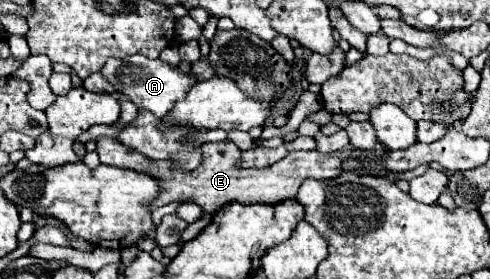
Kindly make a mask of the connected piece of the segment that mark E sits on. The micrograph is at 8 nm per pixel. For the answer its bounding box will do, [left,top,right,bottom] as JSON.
[97,137,361,213]

